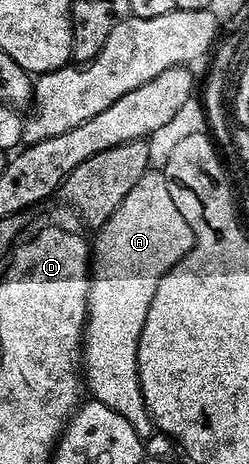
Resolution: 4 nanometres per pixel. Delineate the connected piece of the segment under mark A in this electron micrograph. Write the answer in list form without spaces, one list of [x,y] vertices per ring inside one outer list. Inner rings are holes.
[[[148,170],[140,178],[138,185],[134,185],[134,189],[126,193],[122,205],[114,209],[114,213],[95,235],[94,266],[90,271],[91,282],[88,285],[88,317],[82,340],[82,375],[86,380],[86,391],[91,398],[102,401],[102,405],[110,405],[114,413],[122,413],[122,417],[126,417],[130,425],[134,425],[140,436],[148,437],[148,434],[153,434],[154,424],[144,405],[138,381],[138,341],[158,281],[162,281],[164,274],[187,251],[193,250],[192,231],[171,201],[163,174],[159,170]]]

